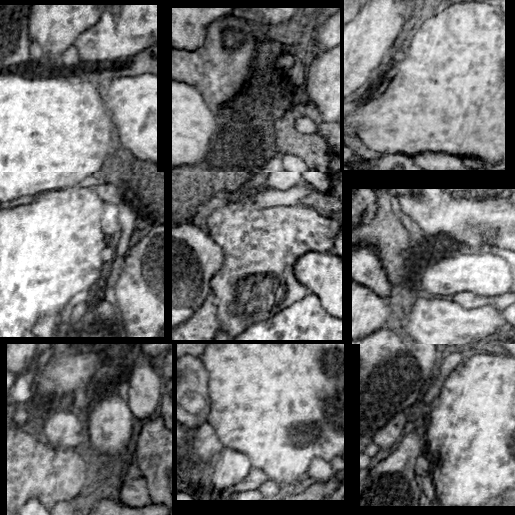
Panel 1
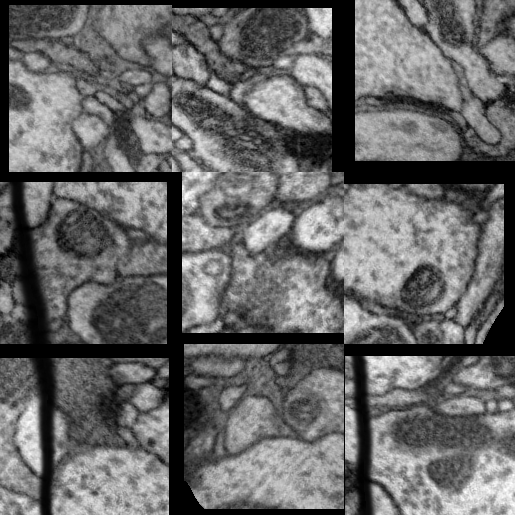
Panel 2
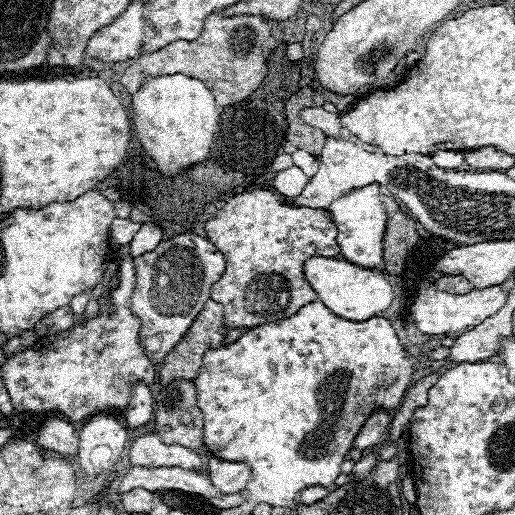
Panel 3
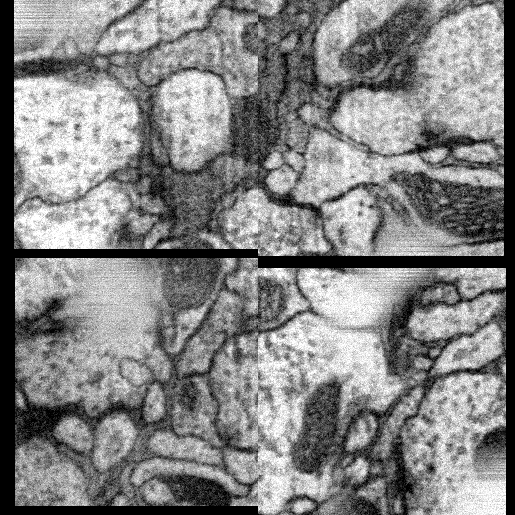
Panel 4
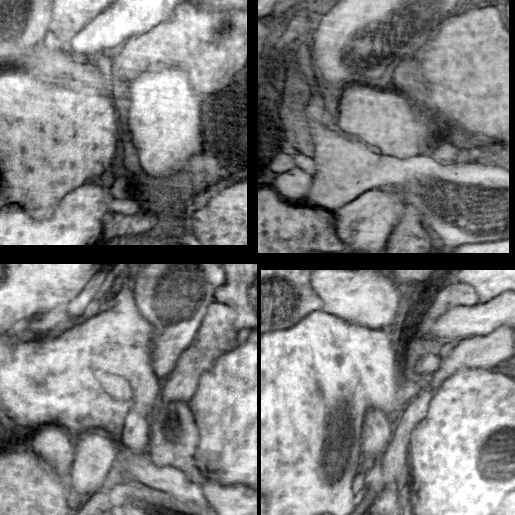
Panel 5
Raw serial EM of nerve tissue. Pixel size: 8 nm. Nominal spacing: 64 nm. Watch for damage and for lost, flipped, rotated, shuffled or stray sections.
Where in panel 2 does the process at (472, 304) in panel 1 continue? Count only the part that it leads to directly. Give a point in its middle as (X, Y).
(316, 98)

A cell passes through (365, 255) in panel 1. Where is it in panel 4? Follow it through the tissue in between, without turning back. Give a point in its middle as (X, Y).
(351, 223)

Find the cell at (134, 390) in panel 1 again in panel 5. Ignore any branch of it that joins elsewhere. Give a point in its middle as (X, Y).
(136, 436)

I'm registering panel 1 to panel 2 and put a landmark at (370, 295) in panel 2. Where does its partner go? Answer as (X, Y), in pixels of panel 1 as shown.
(9, 212)

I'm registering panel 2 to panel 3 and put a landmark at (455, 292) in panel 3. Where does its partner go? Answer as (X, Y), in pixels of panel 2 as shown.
(323, 94)

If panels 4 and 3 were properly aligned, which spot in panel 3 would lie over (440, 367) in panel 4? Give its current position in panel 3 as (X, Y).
(450, 357)

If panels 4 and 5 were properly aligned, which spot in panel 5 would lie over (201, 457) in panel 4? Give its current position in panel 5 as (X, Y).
(179, 491)

